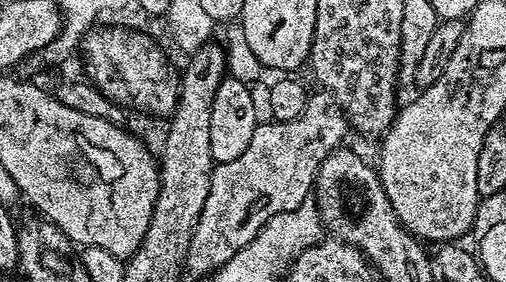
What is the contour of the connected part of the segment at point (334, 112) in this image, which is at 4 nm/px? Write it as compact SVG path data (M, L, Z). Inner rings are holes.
M324 91L314 92L310 96L307 107L303 115L299 115L299 119L290 121L269 119L266 122L266 125L265 122L258 124L243 155L214 164L213 173L210 175L210 190L194 227L197 241L190 241L193 244L193 261L201 261L201 241L213 241L213 249L221 249L221 241L225 241L225 245L241 245L241 237L249 237L253 229L258 229L257 221L261 221L261 217L270 220L275 215L289 213L292 209L298 209L300 205L306 204L314 192L317 172L323 159L327 159L327 155L331 155L334 149L342 148L344 141L341 140L344 139L345 132L350 132L351 129L337 100Z

